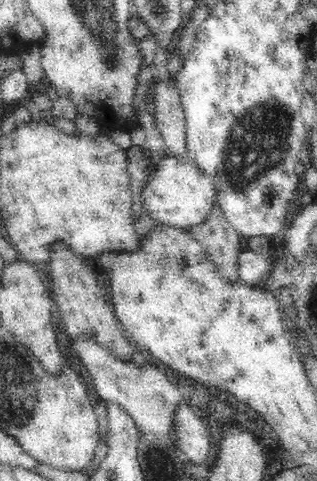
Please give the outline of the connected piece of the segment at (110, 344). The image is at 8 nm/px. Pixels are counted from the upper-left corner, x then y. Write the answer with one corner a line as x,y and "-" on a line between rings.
55,243
48,274
51,278
50,291
53,303
59,312
61,325
67,329
72,341
75,339
90,339
110,351
117,359
129,363
137,349
133,341
124,331
113,313
113,305
107,303
105,291
101,289
97,276
91,268
91,263
77,257
64,243

